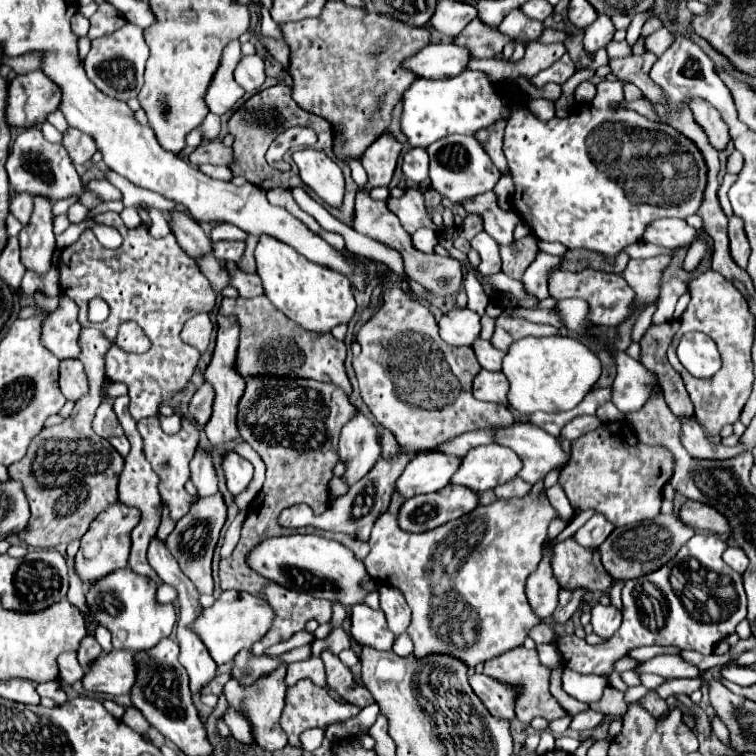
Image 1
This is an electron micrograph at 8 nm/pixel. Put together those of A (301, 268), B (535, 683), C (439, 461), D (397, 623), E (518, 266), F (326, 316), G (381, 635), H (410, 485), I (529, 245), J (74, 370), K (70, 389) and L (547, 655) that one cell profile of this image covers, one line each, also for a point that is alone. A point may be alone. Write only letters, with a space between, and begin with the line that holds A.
A F
B
C H
D
E I
G
J K
L

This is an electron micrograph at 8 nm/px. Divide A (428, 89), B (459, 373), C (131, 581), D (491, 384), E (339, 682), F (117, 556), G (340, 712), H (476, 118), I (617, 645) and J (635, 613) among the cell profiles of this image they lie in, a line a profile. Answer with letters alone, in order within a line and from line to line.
A H
B
C
D
E
F
G
I J

